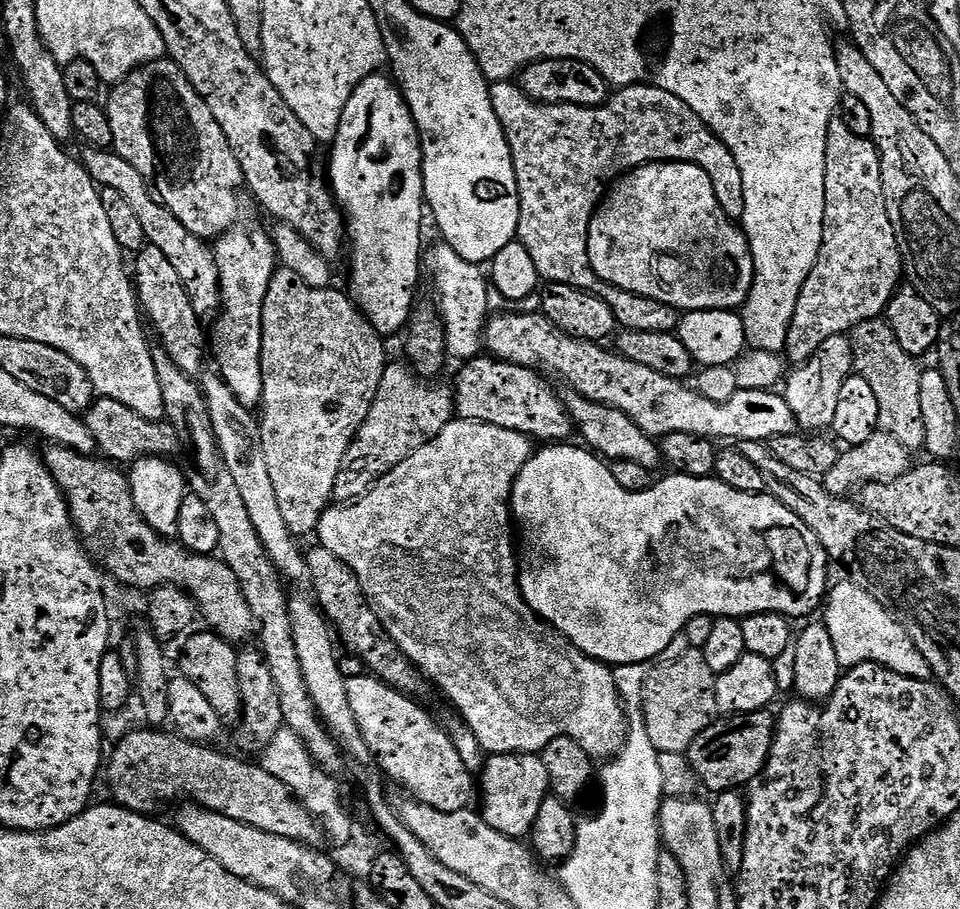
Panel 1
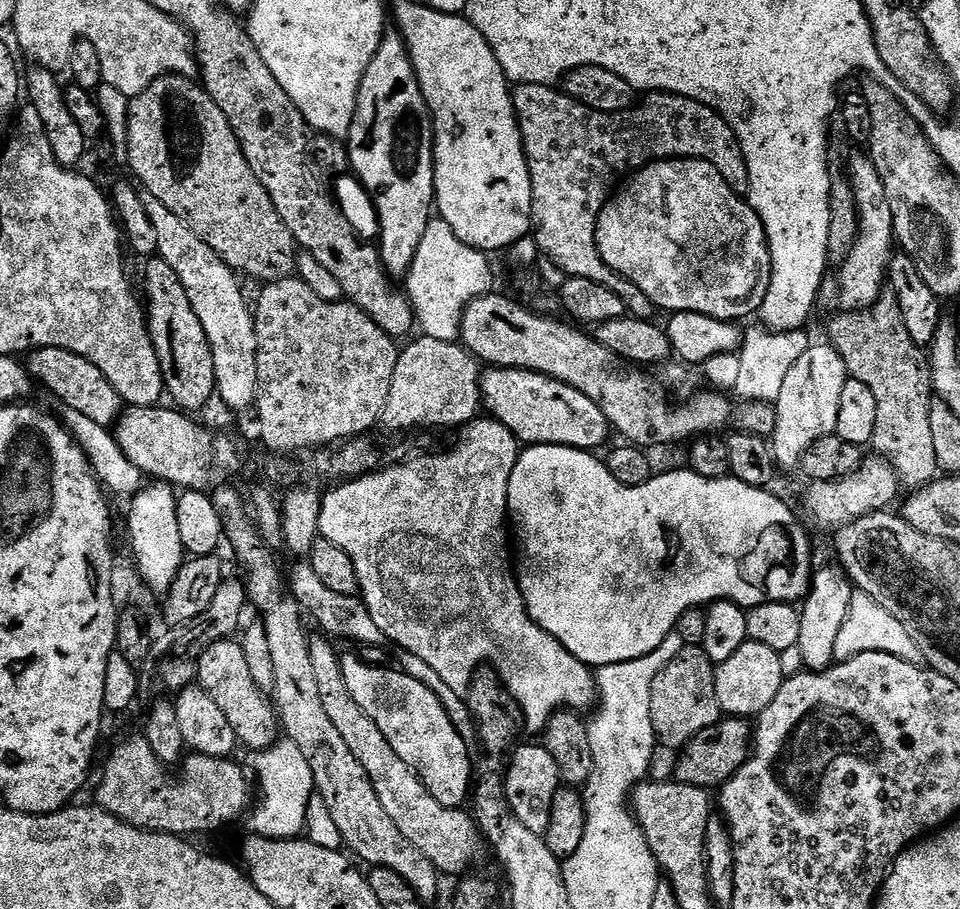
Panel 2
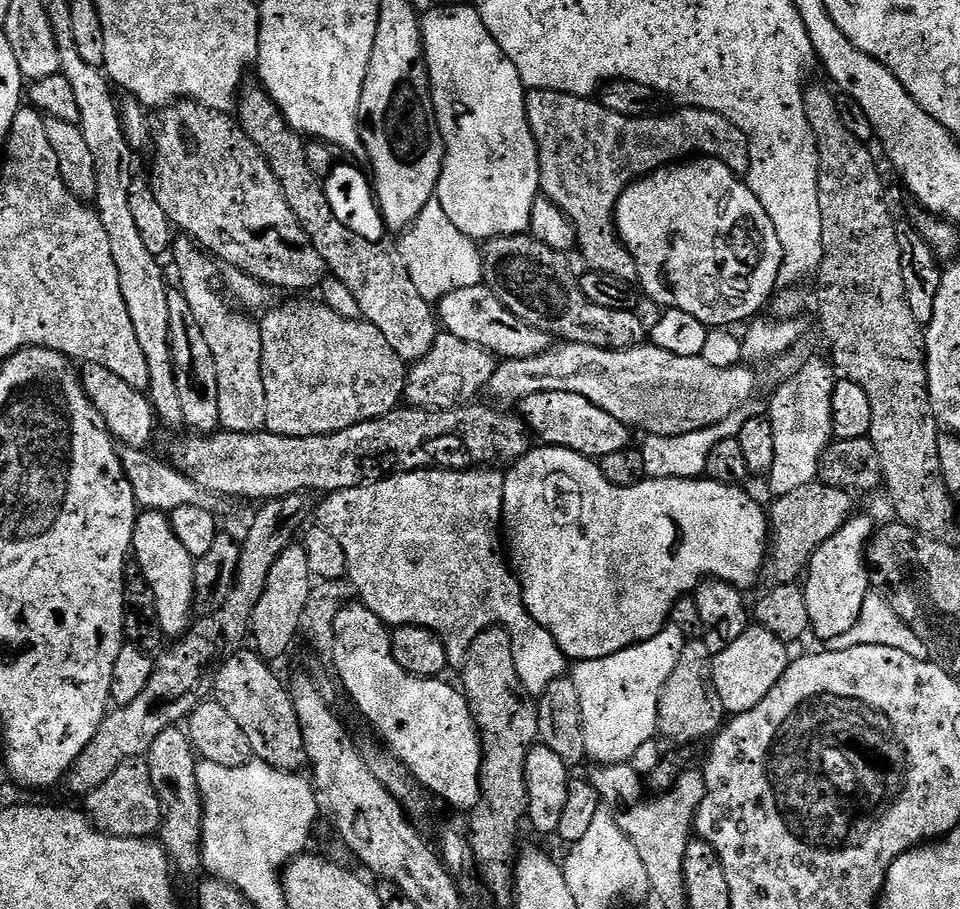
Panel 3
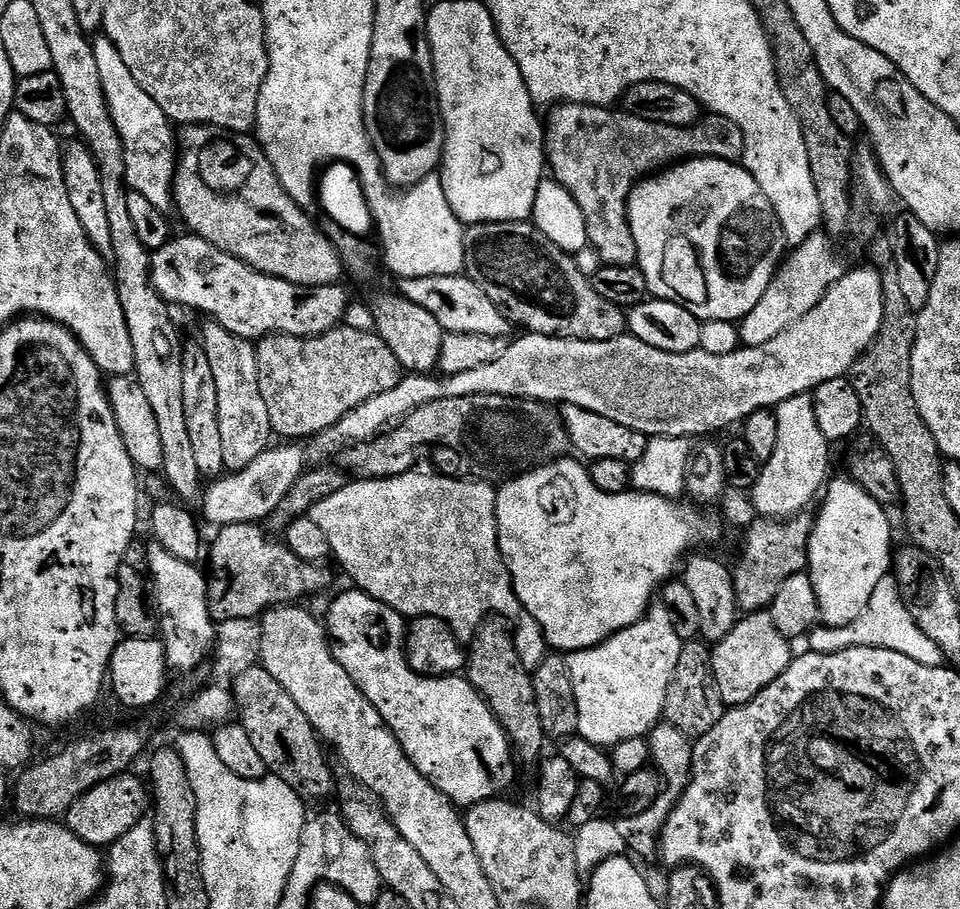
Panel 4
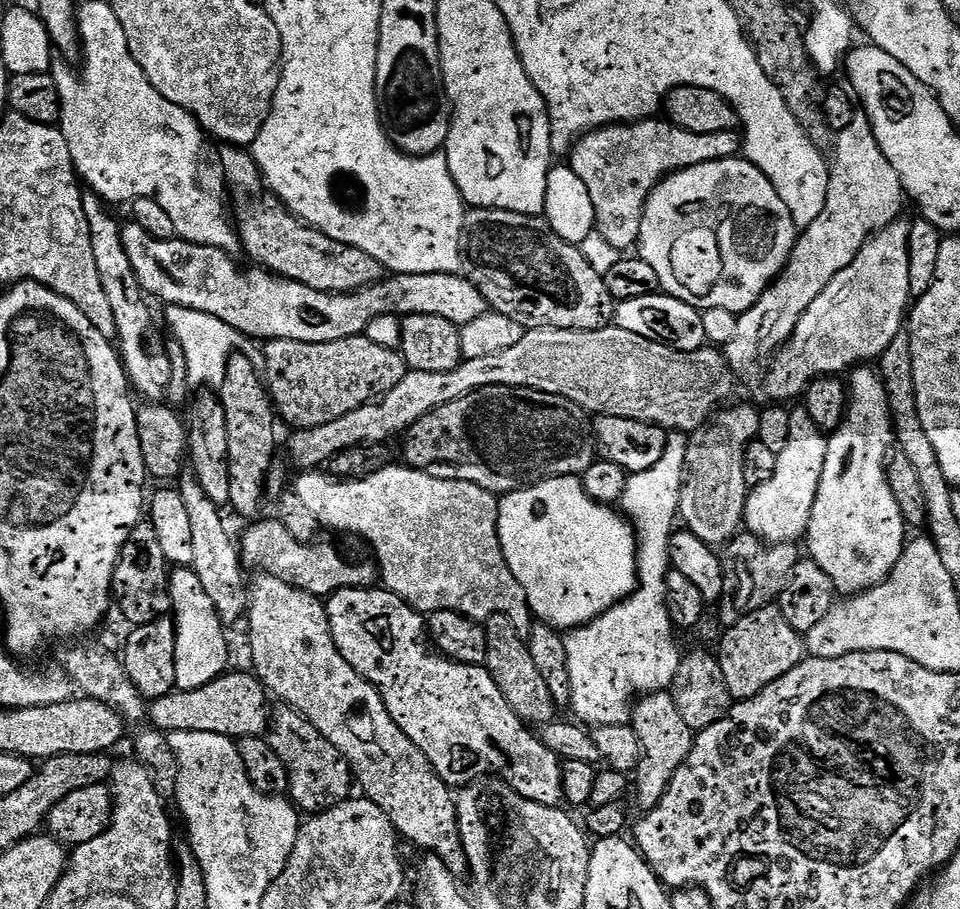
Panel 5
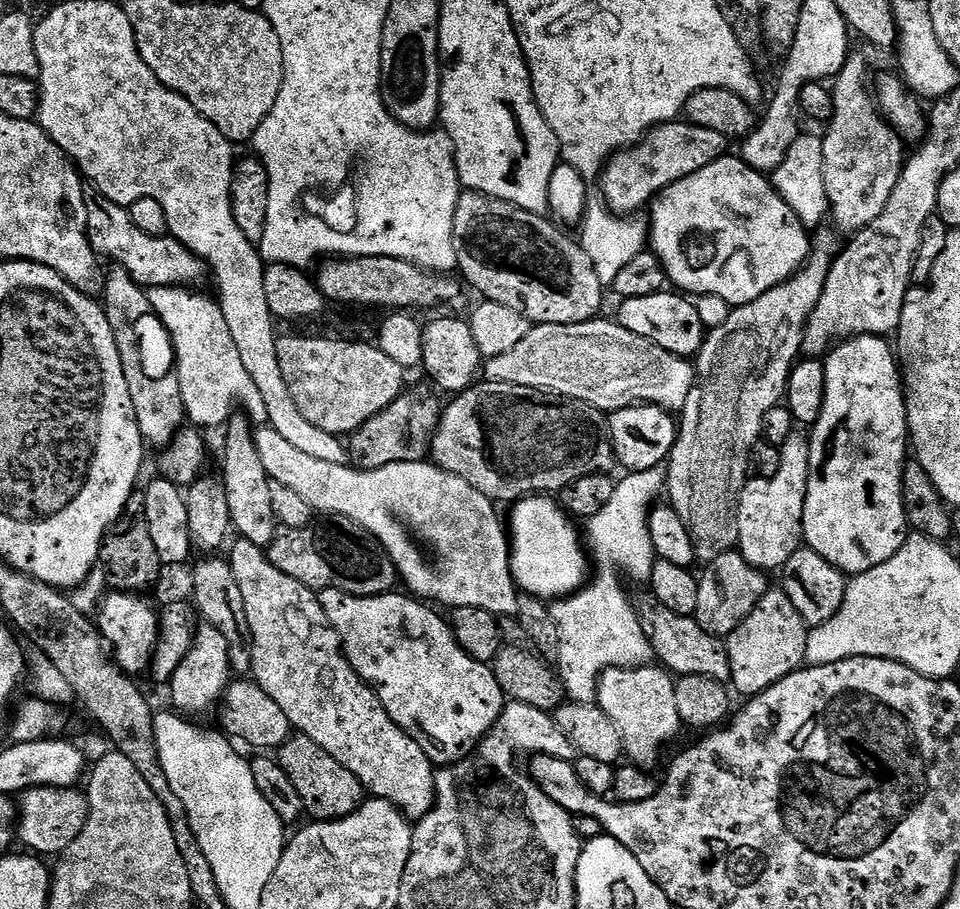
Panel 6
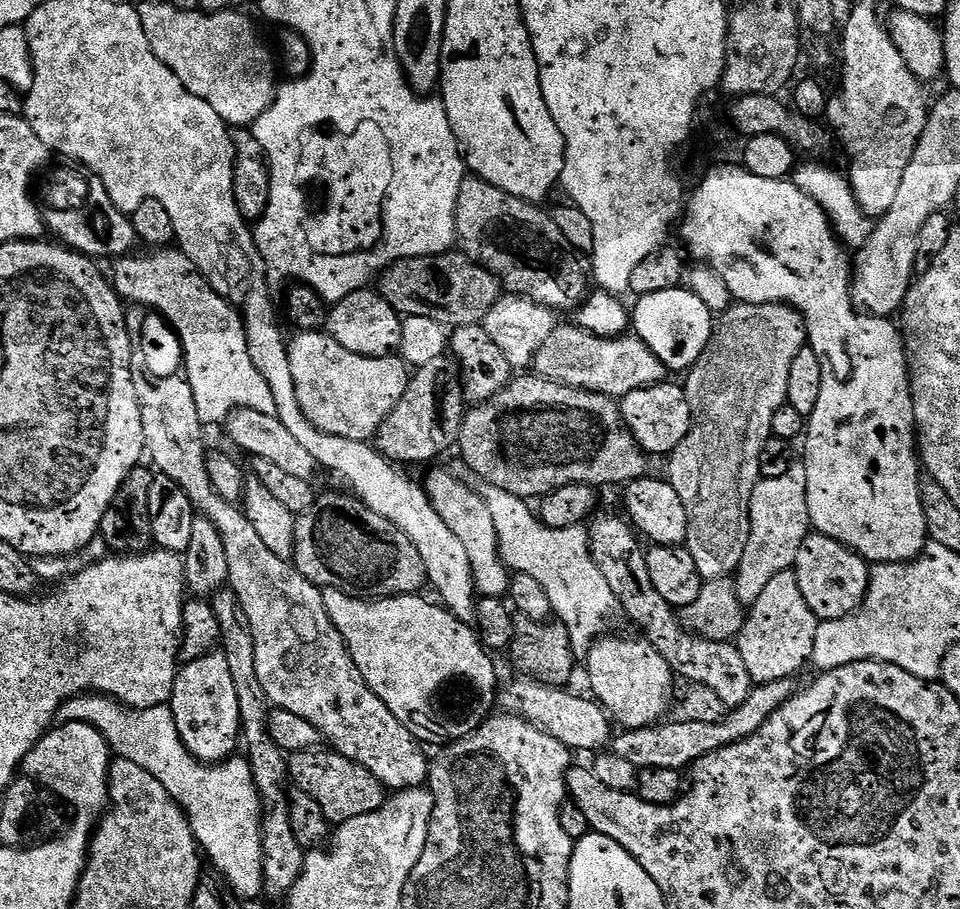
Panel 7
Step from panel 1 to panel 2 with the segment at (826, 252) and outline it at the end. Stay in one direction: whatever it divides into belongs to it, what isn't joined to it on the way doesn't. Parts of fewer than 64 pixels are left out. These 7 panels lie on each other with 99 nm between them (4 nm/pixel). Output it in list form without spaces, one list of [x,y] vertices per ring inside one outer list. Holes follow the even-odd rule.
[[[871,155],[854,157],[848,164],[848,172],[858,217],[856,241],[843,260],[839,261],[836,281],[832,281],[832,278],[825,279],[822,300],[823,303],[825,300],[828,304],[837,304],[837,309],[855,312],[857,308],[868,308],[881,299],[883,292],[880,291],[883,288],[885,291],[886,277],[894,255],[894,237],[890,202],[886,202],[886,186],[882,186],[882,178]]]

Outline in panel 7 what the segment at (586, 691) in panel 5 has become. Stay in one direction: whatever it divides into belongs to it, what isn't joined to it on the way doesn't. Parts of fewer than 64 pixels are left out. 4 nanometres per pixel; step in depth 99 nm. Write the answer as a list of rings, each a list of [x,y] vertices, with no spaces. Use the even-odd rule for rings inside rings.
[[[485,487],[482,492],[490,514],[494,516],[494,530],[498,530],[498,546],[504,564],[513,573],[530,574],[530,578],[538,578],[538,583],[546,590],[546,598],[550,598],[552,615],[561,624],[565,624],[570,634],[572,651],[577,657],[587,657],[593,644],[605,635],[604,620],[617,615],[618,605],[614,598],[614,590],[606,586],[606,578],[602,578],[602,570],[594,562],[590,554],[588,528],[584,524],[570,526],[569,529],[550,529],[538,518],[535,511],[530,509],[529,501],[519,496],[506,494],[497,488]]]

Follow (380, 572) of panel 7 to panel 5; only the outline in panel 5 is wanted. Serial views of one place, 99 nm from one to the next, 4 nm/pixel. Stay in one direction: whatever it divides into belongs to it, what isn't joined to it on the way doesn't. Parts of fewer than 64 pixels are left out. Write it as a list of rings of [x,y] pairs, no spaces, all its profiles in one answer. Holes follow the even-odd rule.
[[[264,519],[249,523],[252,525],[245,530],[244,537],[238,540],[239,555],[245,569],[256,568],[252,570],[281,579],[298,590],[321,598],[327,598],[343,588],[371,588],[377,583],[376,558],[363,540],[332,538],[336,540],[321,539],[306,544],[291,537],[280,520]]]

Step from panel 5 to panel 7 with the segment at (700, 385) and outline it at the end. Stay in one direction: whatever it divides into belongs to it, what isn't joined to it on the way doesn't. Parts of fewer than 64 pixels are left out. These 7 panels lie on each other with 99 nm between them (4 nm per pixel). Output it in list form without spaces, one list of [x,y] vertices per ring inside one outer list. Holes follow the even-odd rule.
[[[557,326],[554,334],[546,338],[546,346],[542,346],[542,350],[538,350],[536,355],[534,372],[541,379],[555,384],[581,388],[613,398],[623,398],[639,388],[653,388],[666,380],[664,363],[641,342],[639,336],[594,336],[575,326]]]

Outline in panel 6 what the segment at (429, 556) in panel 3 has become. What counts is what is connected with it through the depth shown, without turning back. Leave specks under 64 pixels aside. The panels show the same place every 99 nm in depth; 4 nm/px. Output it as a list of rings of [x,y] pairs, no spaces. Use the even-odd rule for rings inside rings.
[[[267,426],[257,427],[254,439],[269,480],[282,482],[282,486],[290,486],[290,490],[295,490],[302,498],[306,498],[306,502],[310,502],[313,513],[345,516],[358,522],[358,526],[378,538],[378,542],[394,562],[397,577],[409,588],[405,589],[413,597],[424,602],[435,602],[437,605],[445,604],[445,609],[448,610],[474,606],[490,610],[497,618],[516,617],[521,593],[516,587],[516,579],[512,577],[510,536],[506,531],[505,521],[504,524],[500,521],[494,501],[486,498],[486,494],[474,490],[470,482],[444,472],[431,462],[398,462],[382,466],[373,472],[357,470],[351,463],[322,462],[311,454],[302,454],[302,450],[297,450],[291,442],[286,442],[286,438],[278,434],[278,430]],[[392,512],[397,512],[406,523],[413,524],[417,534],[432,543],[432,548],[440,559],[436,568],[428,564],[427,558],[420,553],[419,546],[412,541],[411,534],[404,529],[403,522]]]

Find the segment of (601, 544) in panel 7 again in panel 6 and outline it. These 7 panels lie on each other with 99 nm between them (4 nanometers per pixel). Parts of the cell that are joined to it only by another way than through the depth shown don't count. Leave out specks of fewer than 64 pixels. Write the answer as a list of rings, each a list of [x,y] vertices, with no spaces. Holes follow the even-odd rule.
[[[648,590],[638,593],[637,596],[633,595],[631,602],[642,622],[642,630],[650,642],[653,657],[667,671],[677,677],[712,678],[722,685],[727,685],[731,681],[730,654],[727,643],[721,637],[706,634],[706,630],[698,626],[695,616],[683,616],[662,606],[662,602],[658,602],[658,598]]]

